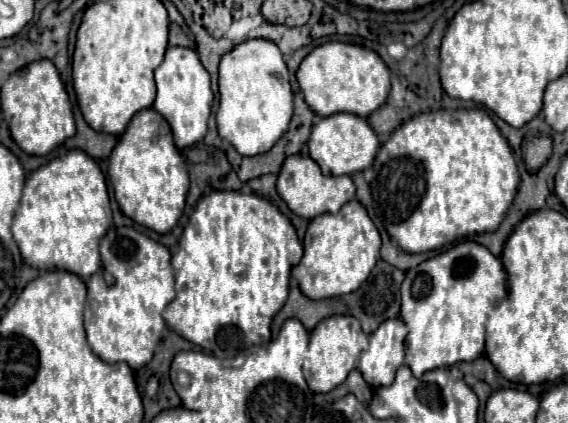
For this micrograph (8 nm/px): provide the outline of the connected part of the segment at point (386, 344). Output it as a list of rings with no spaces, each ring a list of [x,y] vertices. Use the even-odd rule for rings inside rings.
[[[400,317],[384,321],[370,337],[368,349],[360,355],[358,371],[370,387],[392,385],[396,369],[404,363],[406,325]]]

